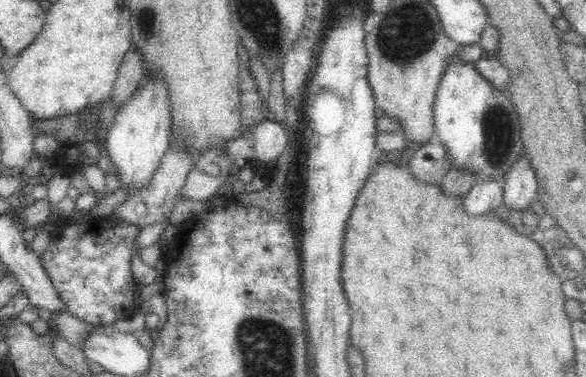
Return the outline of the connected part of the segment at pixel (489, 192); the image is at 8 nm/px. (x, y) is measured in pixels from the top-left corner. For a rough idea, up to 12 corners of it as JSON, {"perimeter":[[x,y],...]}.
{"perimeter":[[501,178],[476,183],[464,197],[464,213],[481,215],[502,205]]}

